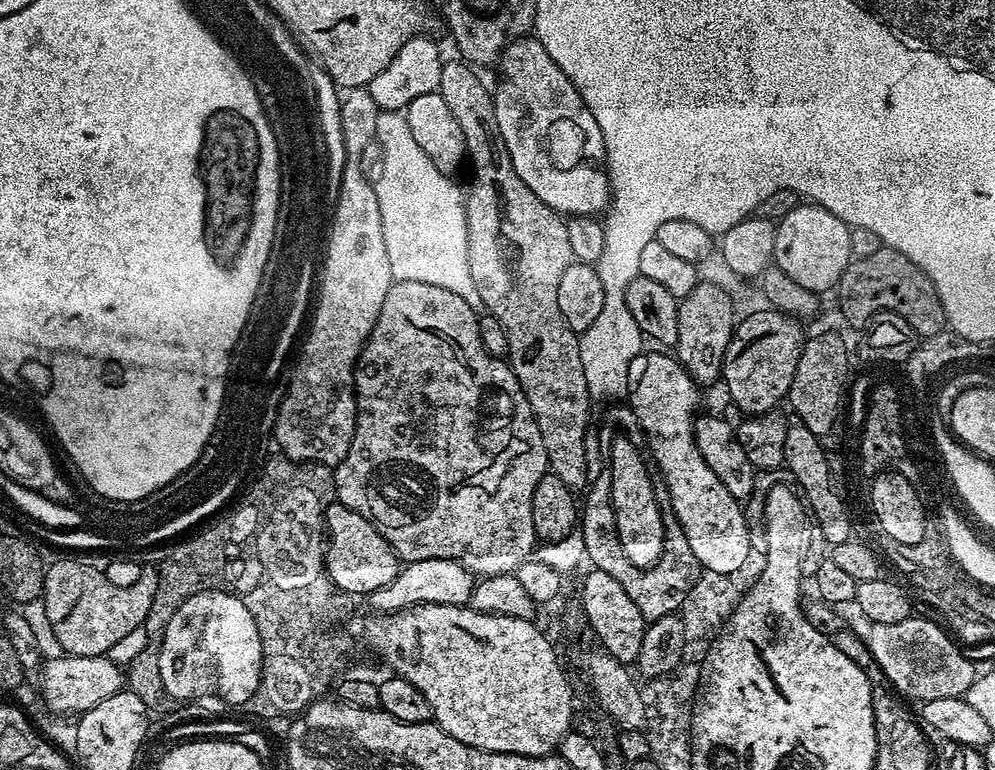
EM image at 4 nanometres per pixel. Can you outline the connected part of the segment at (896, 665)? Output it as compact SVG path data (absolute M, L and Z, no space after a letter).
M919 616L896 623L869 625L866 641L873 663L881 668L889 685L899 695L912 698L915 702L967 695L978 670L975 670L973 662L954 644L955 639L942 626L941 628Z

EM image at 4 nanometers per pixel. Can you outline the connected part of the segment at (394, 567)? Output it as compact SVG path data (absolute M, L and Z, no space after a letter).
M334 502L323 510L326 529L326 569L331 583L341 592L353 597L367 597L374 590L382 590L399 574L402 561L386 542L386 538L362 514L350 510L345 504Z

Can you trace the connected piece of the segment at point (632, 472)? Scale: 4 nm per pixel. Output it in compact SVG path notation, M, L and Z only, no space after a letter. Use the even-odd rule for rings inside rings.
M619 434L606 448L606 467L612 479L612 509L622 550L630 562L639 568L652 568L664 552L664 512L656 501L656 488L648 473L645 453L636 449L635 439ZM628 439L628 440L627 440ZM644 456L645 460L644 461ZM648 463L648 464L647 464Z

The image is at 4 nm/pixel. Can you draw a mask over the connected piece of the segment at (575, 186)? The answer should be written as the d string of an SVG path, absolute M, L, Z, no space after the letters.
M535 38L512 41L498 61L499 68L500 81L496 88L494 84L494 114L518 178L546 206L565 217L599 217L612 199L608 155L602 130L594 122L594 114L590 114L582 94Z

